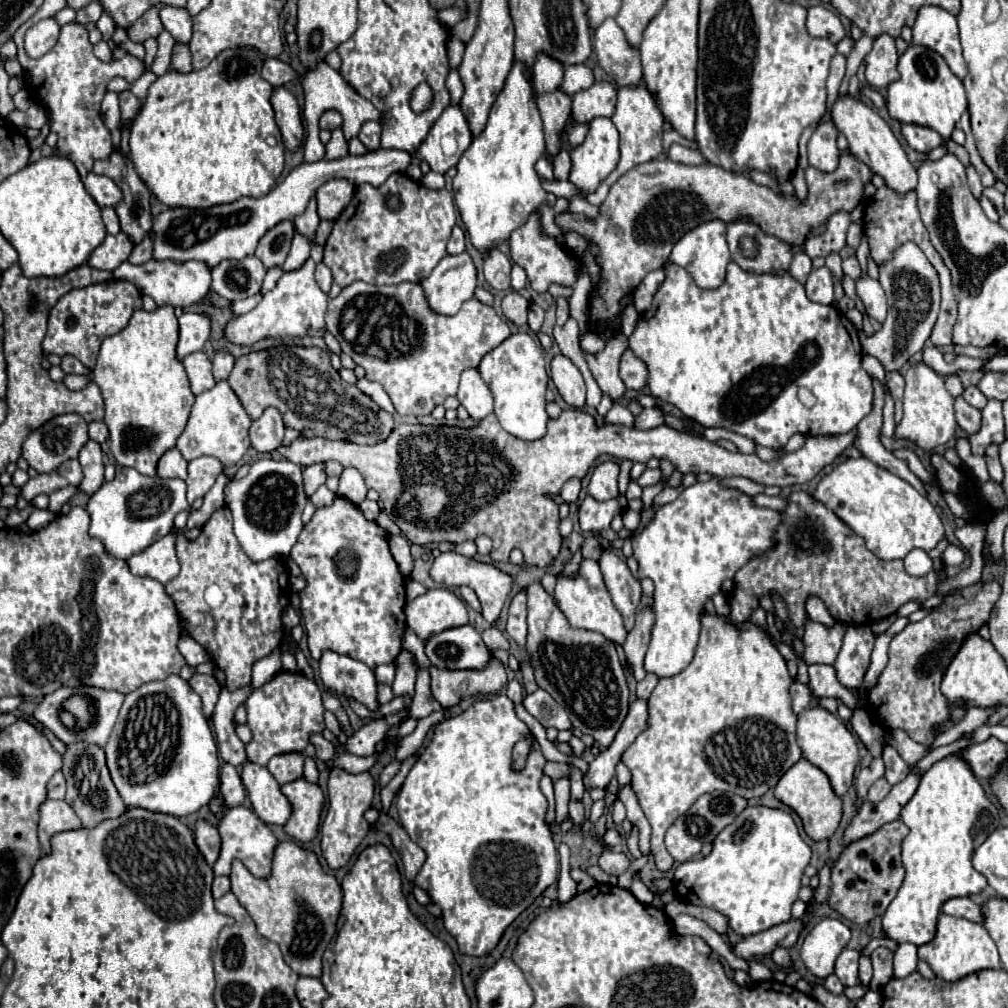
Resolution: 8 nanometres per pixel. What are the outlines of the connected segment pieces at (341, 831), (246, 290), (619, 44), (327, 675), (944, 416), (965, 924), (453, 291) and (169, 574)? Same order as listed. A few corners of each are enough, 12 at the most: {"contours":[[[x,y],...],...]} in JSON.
{"contours":[[[330,771],[322,853],[344,867],[368,833],[374,777]],[[254,255],[212,269],[210,289],[238,301],[260,293],[266,267]],[[614,19],[594,31],[598,65],[620,85],[642,79],[640,49]],[[336,651],[320,657],[328,689],[378,707],[374,671]],[[926,363],[904,375],[896,435],[926,451],[956,433],[954,397]],[[940,913],[918,947],[936,977],[958,981],[1000,967],[982,923]],[[446,255],[422,281],[434,311],[474,297],[476,265]],[[174,535],[128,559],[134,575],[168,583],[180,571]]]}

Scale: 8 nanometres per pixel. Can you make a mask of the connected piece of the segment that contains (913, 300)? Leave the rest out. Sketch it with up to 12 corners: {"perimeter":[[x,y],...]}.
{"perimeter":[[908,241],[880,265],[888,317],[864,353],[898,371],[924,349],[940,279]]}

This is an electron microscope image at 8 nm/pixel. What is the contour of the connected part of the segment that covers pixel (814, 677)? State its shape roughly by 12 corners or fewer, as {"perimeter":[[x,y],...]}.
{"perimeter":[[810,665],[814,697],[838,697],[856,709],[852,693],[838,683],[832,665]]}

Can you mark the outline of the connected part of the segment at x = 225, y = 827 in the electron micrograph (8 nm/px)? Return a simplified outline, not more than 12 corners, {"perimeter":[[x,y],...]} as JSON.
{"perimeter":[[248,807],[226,811],[214,875],[240,859],[266,877],[276,847],[270,827]]}

